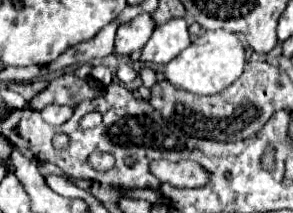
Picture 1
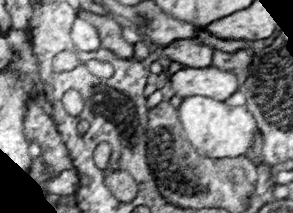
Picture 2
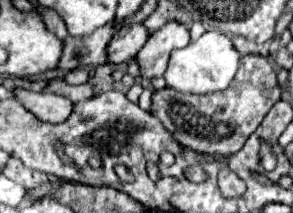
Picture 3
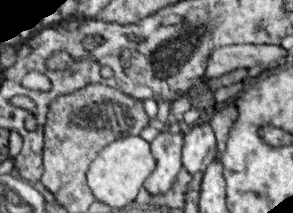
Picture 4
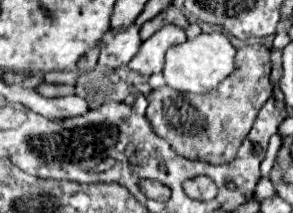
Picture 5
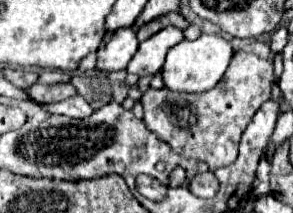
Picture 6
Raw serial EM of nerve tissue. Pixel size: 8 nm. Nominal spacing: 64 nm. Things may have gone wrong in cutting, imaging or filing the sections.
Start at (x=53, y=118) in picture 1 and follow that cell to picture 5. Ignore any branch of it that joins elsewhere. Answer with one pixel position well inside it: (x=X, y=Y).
(x=74, y=105)

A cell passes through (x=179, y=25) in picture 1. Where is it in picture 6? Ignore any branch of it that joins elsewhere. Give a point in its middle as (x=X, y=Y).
(x=150, y=56)

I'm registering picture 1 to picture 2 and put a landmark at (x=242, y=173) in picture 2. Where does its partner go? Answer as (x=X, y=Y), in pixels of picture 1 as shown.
(x=258, y=73)

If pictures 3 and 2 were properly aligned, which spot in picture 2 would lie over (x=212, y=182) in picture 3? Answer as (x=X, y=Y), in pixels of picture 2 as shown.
(x=128, y=205)

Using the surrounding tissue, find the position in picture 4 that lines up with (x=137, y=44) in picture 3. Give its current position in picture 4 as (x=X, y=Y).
(x=186, y=156)

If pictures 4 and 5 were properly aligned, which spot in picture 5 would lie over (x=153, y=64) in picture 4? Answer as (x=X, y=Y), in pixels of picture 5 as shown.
(x=120, y=140)

